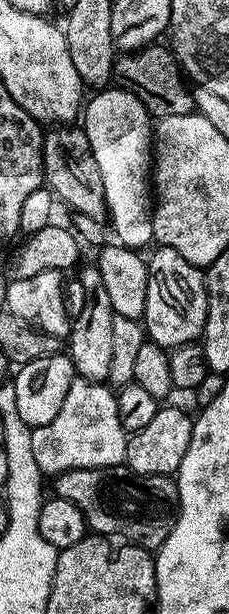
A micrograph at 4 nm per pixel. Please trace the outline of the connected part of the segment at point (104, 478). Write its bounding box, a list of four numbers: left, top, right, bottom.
[52,465,179,549]

